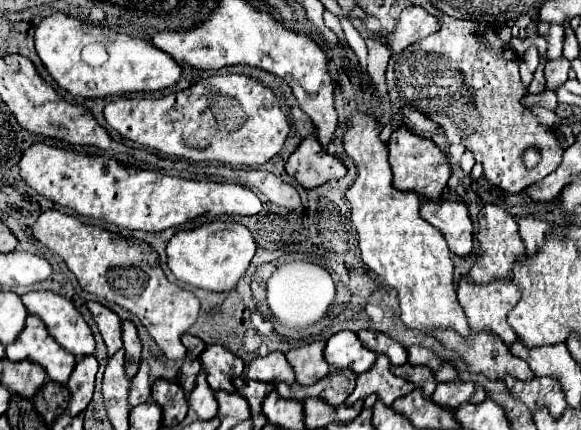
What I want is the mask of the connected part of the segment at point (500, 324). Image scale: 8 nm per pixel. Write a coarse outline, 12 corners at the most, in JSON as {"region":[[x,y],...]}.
{"region":[[513,281],[457,289],[475,333],[489,331],[505,347],[517,335],[507,313],[519,301]]}

